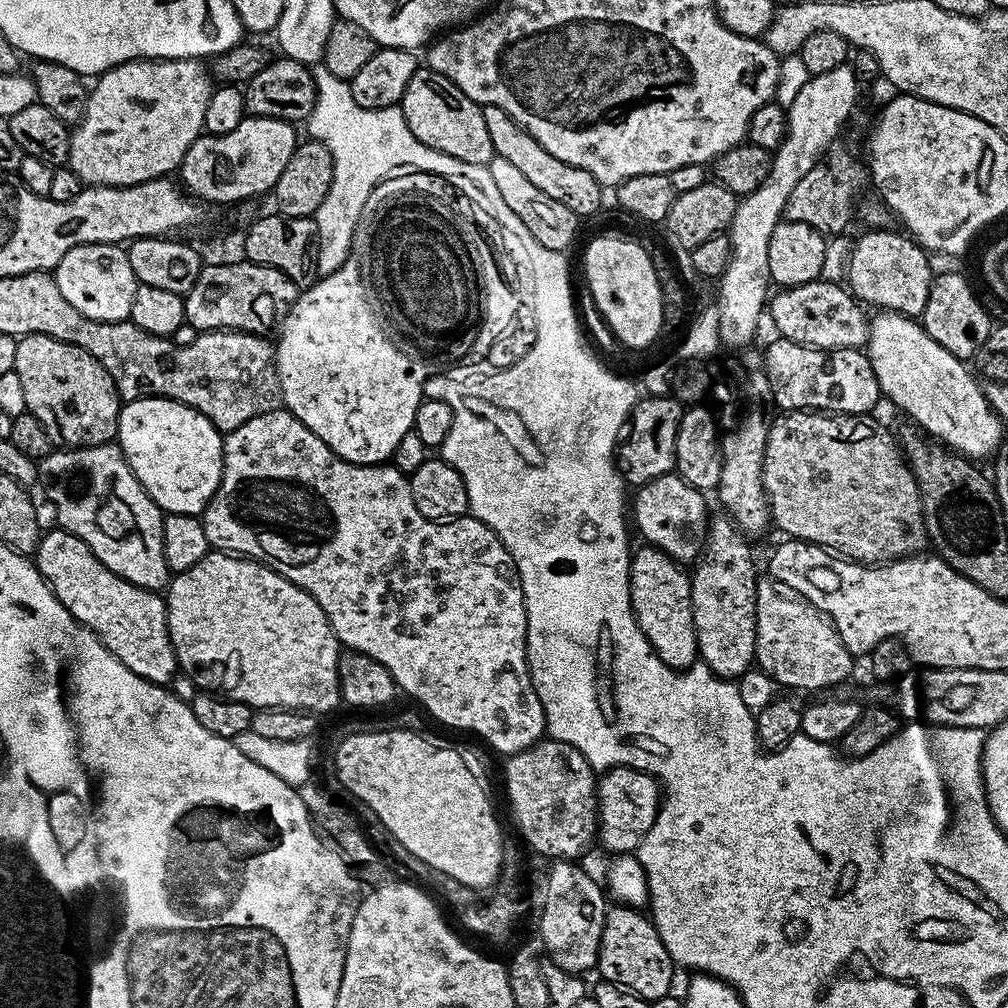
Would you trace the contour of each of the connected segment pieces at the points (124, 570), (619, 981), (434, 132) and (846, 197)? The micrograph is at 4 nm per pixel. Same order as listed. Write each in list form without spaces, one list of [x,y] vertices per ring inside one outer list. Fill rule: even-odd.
[[[115,443],[99,444],[98,446],[90,446],[89,448],[65,447],[60,451],[64,452],[52,452],[44,461],[41,459],[38,464],[38,480],[41,485],[44,483],[44,492],[48,495],[48,500],[52,503],[53,510],[56,511],[55,523],[63,528],[65,532],[82,538],[86,542],[86,546],[90,546],[92,553],[94,553],[115,576],[121,576],[126,582],[130,582],[139,588],[151,588],[153,590],[163,589],[170,580],[170,573],[166,566],[164,551],[162,550],[162,526],[164,525],[165,513],[148,497],[148,491],[140,485],[138,478],[130,470],[130,466],[124,460],[123,452],[120,451]]]
[[[609,907],[604,914],[600,957],[596,960],[599,979],[630,990],[649,1002],[669,995],[678,968],[672,963],[672,955],[666,950],[655,924],[645,913],[643,916],[640,908],[615,907]]]
[[[427,66],[417,67],[410,86],[402,101],[405,120],[414,138],[434,150],[441,151],[463,162],[488,165],[494,155],[490,142],[490,130],[486,130],[486,118],[482,118],[482,107],[475,104],[450,78],[438,74]]]
[[[833,146],[828,149],[823,160],[820,160],[810,174],[802,177],[802,182],[790,190],[790,198],[786,198],[782,216],[790,223],[805,223],[825,238],[843,233],[854,220],[854,209],[858,201],[865,195],[864,187],[869,187],[870,173],[860,160],[848,148]]]

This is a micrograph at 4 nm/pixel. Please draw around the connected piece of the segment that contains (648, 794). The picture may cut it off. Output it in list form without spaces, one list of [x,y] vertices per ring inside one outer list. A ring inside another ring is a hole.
[[[613,766],[599,777],[596,786],[598,844],[608,852],[632,854],[654,826],[660,813],[662,788],[655,776],[629,766]]]

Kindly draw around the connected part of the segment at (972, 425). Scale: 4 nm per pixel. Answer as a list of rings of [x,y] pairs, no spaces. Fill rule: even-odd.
[[[887,310],[877,311],[875,315],[868,326],[866,355],[870,366],[874,366],[883,399],[901,408],[914,423],[921,424],[930,435],[937,436],[941,445],[955,450],[959,455],[965,458],[991,457],[1005,439],[1006,428],[995,410],[988,405],[983,387],[979,383],[976,385],[977,377],[968,373],[968,364],[939,345],[915,319]]]

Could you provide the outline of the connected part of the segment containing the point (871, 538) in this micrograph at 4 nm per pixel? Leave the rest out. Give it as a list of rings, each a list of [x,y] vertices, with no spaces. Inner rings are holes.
[[[805,410],[802,412],[784,412],[777,415],[768,426],[766,438],[766,450],[762,458],[762,486],[764,493],[768,495],[768,510],[770,520],[785,533],[785,537],[794,540],[805,540],[811,544],[817,544],[827,548],[833,556],[841,556],[844,560],[850,560],[853,564],[866,564],[875,566],[888,564],[891,560],[901,560],[903,556],[914,556],[923,553],[929,547],[928,531],[924,525],[924,512],[920,501],[920,491],[916,485],[916,479],[912,469],[902,451],[901,445],[896,445],[896,440],[875,420],[875,415],[845,416],[843,414],[825,414]]]

